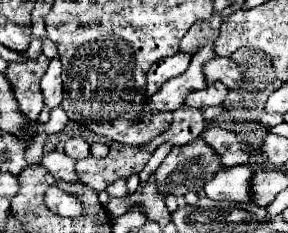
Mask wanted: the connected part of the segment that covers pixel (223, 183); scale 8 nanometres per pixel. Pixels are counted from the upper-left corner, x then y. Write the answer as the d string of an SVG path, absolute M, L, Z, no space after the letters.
M242 164L242 166L232 166L232 168L222 168L216 172L206 184L204 184L204 194L212 200L230 200L230 202L250 202L248 196L248 180L252 178L252 170Z

